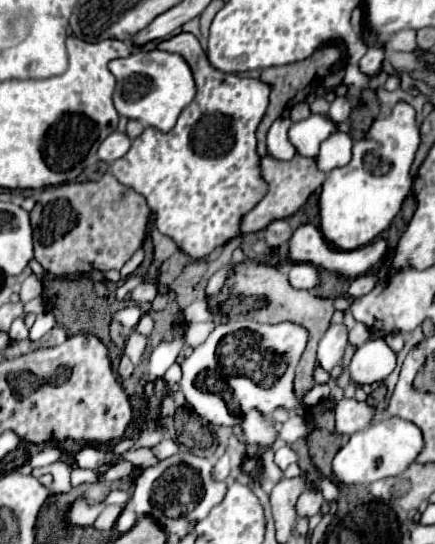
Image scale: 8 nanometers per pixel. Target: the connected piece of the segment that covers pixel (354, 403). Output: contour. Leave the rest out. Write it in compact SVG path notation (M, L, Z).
M342 398L336 408L336 432L342 436L350 436L358 430L364 430L370 426L374 418L376 408L368 402L358 402L356 398Z

